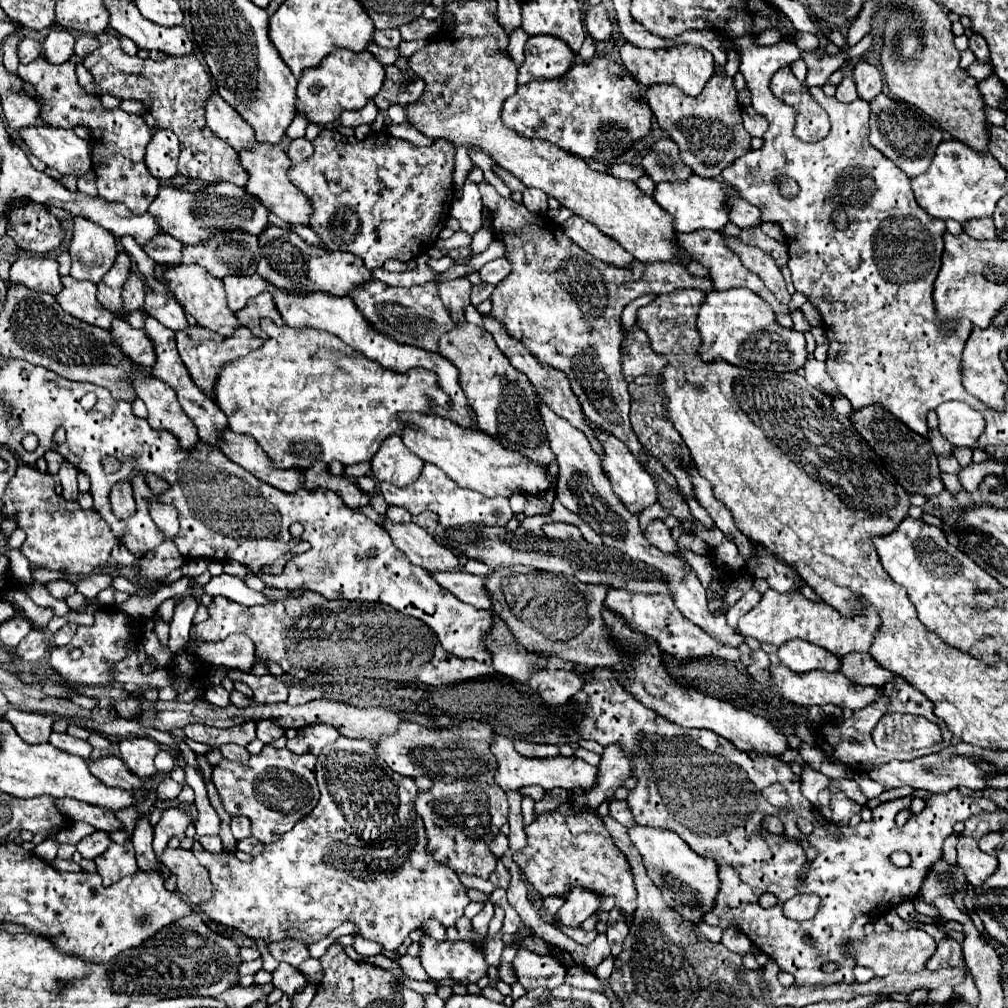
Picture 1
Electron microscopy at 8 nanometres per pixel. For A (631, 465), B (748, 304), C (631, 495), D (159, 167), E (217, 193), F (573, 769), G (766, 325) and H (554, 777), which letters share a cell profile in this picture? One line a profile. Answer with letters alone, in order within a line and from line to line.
A C
B G
D
E
F H

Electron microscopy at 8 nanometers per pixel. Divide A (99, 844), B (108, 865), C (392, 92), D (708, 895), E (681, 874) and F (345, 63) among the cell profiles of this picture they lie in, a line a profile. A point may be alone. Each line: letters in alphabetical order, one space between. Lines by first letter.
A
B
C
D E
F

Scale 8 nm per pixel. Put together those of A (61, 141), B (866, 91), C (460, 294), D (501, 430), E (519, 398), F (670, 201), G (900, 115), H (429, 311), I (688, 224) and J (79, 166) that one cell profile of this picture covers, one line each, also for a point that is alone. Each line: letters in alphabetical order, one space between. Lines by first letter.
A J
B
C
D E
F I
G
H

